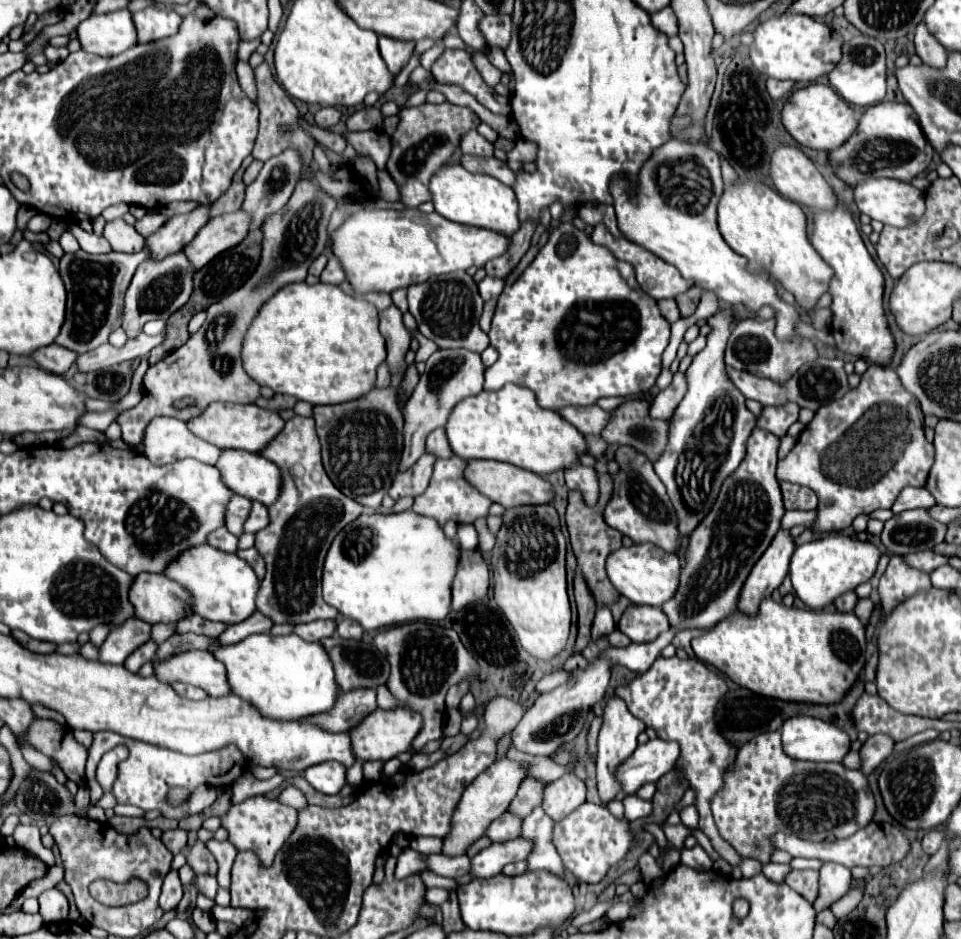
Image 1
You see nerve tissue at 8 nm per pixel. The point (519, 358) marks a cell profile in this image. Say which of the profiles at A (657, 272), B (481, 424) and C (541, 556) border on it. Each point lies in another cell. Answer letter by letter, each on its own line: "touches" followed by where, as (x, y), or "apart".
A: touches (624, 261)
B: touches (524, 387)
C: apart

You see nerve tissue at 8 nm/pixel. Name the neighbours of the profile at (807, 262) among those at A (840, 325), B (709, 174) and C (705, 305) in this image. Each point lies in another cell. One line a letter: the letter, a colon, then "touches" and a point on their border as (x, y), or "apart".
A: touches (820, 256)
B: touches (733, 249)
C: apart

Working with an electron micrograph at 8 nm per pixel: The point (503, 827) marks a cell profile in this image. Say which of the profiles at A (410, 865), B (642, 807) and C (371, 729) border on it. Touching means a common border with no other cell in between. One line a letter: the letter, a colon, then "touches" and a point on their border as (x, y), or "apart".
A: apart
B: apart
C: apart

